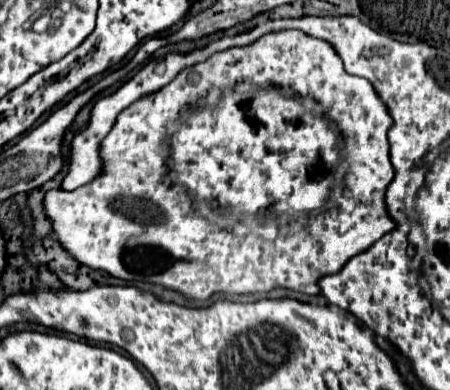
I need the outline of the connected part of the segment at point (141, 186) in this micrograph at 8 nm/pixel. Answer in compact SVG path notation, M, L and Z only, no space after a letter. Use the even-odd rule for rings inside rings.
M284 29L284 31L272 31L272 33L268 33L268 35L262 35L262 39L258 39L258 41L256 41L256 43L250 43L250 45L246 45L246 47L230 47L230 49L226 49L226 51L220 51L220 53L214 53L214 55L210 55L210 57L208 57L208 59L206 59L206 61L202 61L202 63L198 63L198 65L194 65L194 67L188 67L188 69L184 69L184 71L180 71L180 73L178 73L178 75L176 75L176 79L174 79L174 81L172 81L172 83L170 83L170 85L166 85L166 87L162 87L162 89L158 89L158 91L154 91L154 93L150 93L150 95L144 95L144 97L140 97L140 99L138 99L138 101L136 101L136 103L134 103L134 105L130 105L130 107L126 107L126 109L124 109L124 111L122 111L122 113L120 113L120 115L118 115L118 119L116 119L116 123L114 123L114 127L112 127L112 131L110 131L110 133L108 133L108 135L106 135L106 139L104 139L104 141L102 141L102 143L100 143L100 159L102 159L102 173L100 173L100 175L98 175L98 177L96 177L96 179L92 179L92 181L90 181L90 183L86 183L86 185L82 185L82 187L78 187L78 189L76 189L76 191L62 191L62 189L52 189L52 191L48 191L48 193L46 193L46 195L44 195L44 211L46 211L46 217L48 217L48 221L50 221L50 225L52 225L52 233L54 233L54 237L56 237L56 241L58 241L58 243L60 243L60 247L62 247L62 249L64 249L64 251L66 251L66 253L68 253L68 255L70 255L70 257L74 257L74 259L76 259L76 261L78 261L78 263L80 263L80 265L86 265L86 267L90 267L90 269L100 269L100 271L106 271L106 273L108 273L108 275L112 275L112 277L118 277L118 279L124 279L124 281L130 281L130 283L152 283L152 285L162 285L162 287L164 287L164 289L170 289L170 291L176 291L176 293L180 293L180 295L184 295L184 297L186 297L186 299L192 299L192 301L195 301L195 304L197 304L197 303L209 303L209 305L210 305L210 304L212 304L212 303L213 303L213 302L214 302L214 301L213 301L213 300L207 300L207 301L206 301L206 299L210 299L210 297L212 297L212 295L216 295L216 293L224 293L224 295L254 295L254 293L270 293L270 291L272 291L272 289L292 289L292 291L298 291L298 293L306 293L306 295L318 295L318 293L320 293L320 287L318 287L318 281L320 281L320 279L322 279L322 277L326 277L326 275L334 275L334 273L338 273L338 271L340 271L340 269L342 269L342 267L344 267L344 265L346 265L346 263L348 263L348 259L350 259L350 257L352 257L352 253L354 253L354 255L358 255L358 253L362 253L362 251L366 251L366 249L368 249L368 247L370 247L370 245L372 245L372 243L376 243L376 241L378 241L378 239L380 239L380 237L382 237L382 235L386 235L386 233L390 233L390 231L392 231L392 229L394 229L394 227L396 227L396 223L394 223L394 219L392 219L392 217L388 217L388 211L386 211L386 203L384 203L384 195L386 195L386 189L388 189L388 185L390 185L390 181L392 181L392 179L394 179L394 167L392 167L392 163L390 163L390 153L388 153L388 137L386 137L386 135L388 135L388 129L390 129L390 127L392 127L392 117L390 117L390 113L388 113L388 109L386 109L386 105L384 105L384 103L382 103L382 99L380 99L380 97L378 97L378 93L376 93L376 89L374 89L374 85L372 85L372 83L370 83L370 81L366 81L366 79L362 79L362 77L354 77L354 75L348 75L348 73L346 73L346 71L344 71L344 65L342 65L342 59L340 59L340 57L338 57L338 53L336 53L336 51L334 51L334 47L332 47L332 45L330 45L330 43L328 43L328 41L322 41L322 39L316 39L316 37L310 37L310 35L306 35L306 33L302 33L302 31L298 31L298 29L288 29L288 31L286 31L286 29ZM238 81L248 81L248 83L252 83L252 85L256 85L256 87L254 87L254 89L250 89L250 91L248 91L248 93L242 93L242 91L236 91L236 89L232 89L232 87L234 87L234 85L236 85L236 83L238 83ZM278 87L288 87L288 89L290 89L290 91L294 91L294 93L290 93L290 95L288 95L288 93L280 93L280 91L282 91L282 89L278 89ZM328 115L330 115L330 119L334 119L334 121L336 121L336 123L338 123L338 127L340 127L340 133L342 133L342 137L344 137L344 141L346 141L346 161L348 161L348 173L346 173L346 177L343 177L343 179L342 179L342 181L341 181L341 185L342 185L342 186L343 186L343 187L344 187L344 191L343 191L343 193L342 193L342 197L341 197L341 198L340 198L340 199L339 199L339 200L340 200L340 201L338 201L338 204L337 204L337 205L335 205L335 206L333 206L333 207L331 207L331 208L330 208L330 209L329 209L329 212L328 212L328 213L320 213L320 215L318 215L318 217L308 217L308 215L304 215L304 217L300 217L300 219L298 219L298 217L299 217L299 216L301 216L301 215L303 215L303 214L312 214L312 213L314 213L314 211L320 211L320 209L324 209L324 207L326 207L326 205L328 205L328 197L330 197L330 191L322 191L322 187L326 187L326 183L330 183L330 169L332 169L332 171L334 171L334 167L340 167L340 161L342 161L342 155L340 155L340 147L338 147L338 143L340 143L340 135L338 135L338 131L333 131L333 130L332 130L332 128L330 128L330 127L331 127L331 125L330 125L330 124L329 124L329 123L330 123L330 121L328 121L328 119L326 119L326 117L328 117ZM216 225L220 225L220 227L226 227L226 225L234 225L234 229L228 229L228 231L222 231L222 229L218 229L218 227L216 227Z

